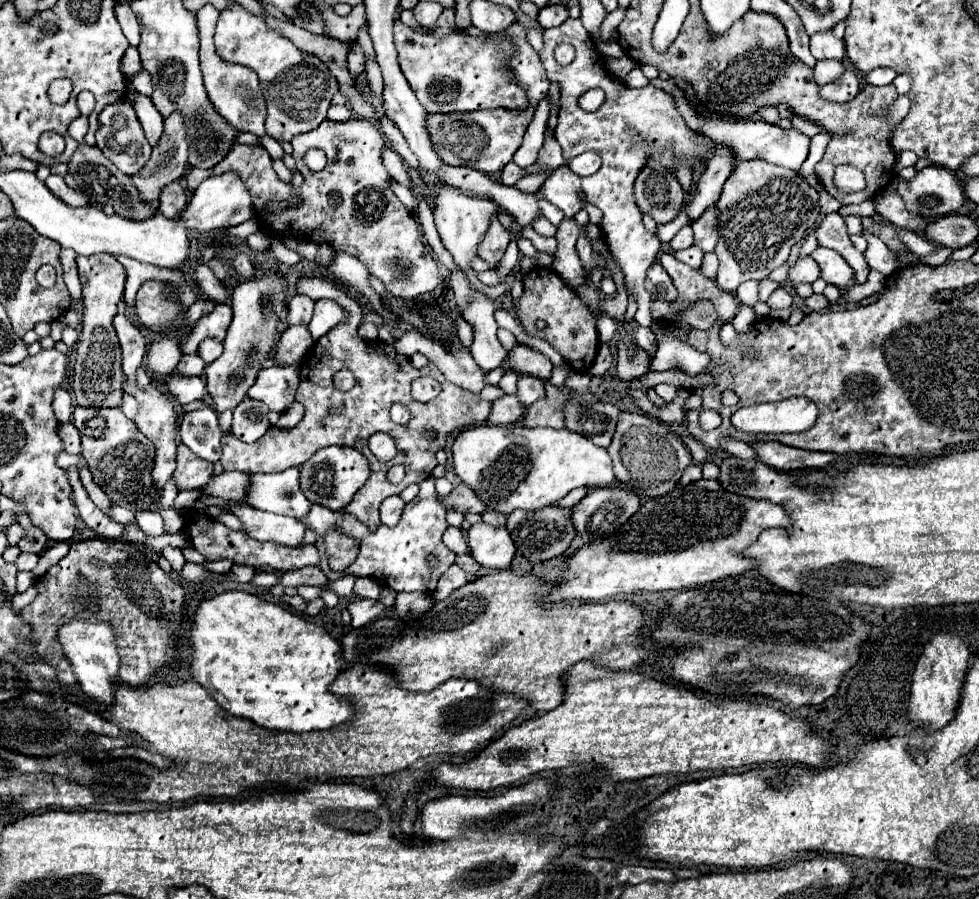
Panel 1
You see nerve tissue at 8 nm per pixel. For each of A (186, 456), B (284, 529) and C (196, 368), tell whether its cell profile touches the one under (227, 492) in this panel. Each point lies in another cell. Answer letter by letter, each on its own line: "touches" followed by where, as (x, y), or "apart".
A: touches (207, 482)
B: touches (237, 503)
C: apart

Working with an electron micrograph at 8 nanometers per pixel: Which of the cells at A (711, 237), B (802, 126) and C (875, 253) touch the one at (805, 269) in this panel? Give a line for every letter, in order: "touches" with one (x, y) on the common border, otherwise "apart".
A: apart
B: apart
C: apart

